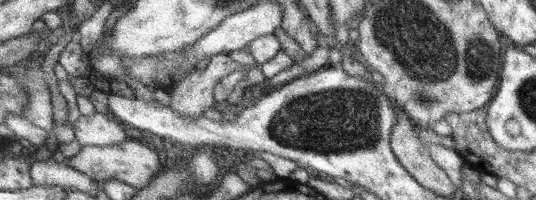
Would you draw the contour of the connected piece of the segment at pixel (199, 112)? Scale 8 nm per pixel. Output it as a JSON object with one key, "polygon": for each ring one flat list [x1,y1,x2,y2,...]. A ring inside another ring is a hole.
{"polygon":[[230,54,213,55,205,69,195,69,173,85,169,91,171,92,169,107,189,118,203,116,204,111,215,104,214,86,216,83,230,73,244,69,247,67,234,61]]}

